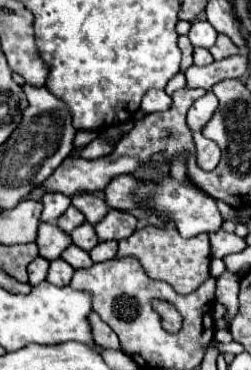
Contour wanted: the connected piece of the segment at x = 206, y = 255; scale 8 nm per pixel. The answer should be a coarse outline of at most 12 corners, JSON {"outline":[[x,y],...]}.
{"outline":[[174,226],[136,230],[116,258],[136,258],[178,294],[208,276],[208,234]]}

